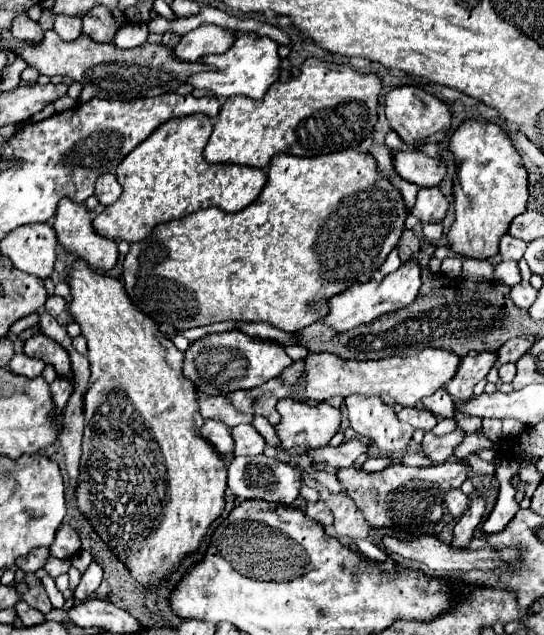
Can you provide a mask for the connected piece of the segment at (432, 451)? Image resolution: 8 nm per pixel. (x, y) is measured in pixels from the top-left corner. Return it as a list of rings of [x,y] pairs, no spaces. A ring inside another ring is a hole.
[[[456,427],[452,433],[436,437],[434,433],[425,433],[422,439],[422,453],[426,457],[430,457],[434,463],[444,463],[446,459],[452,457],[454,449],[464,441],[464,431],[460,427]]]

